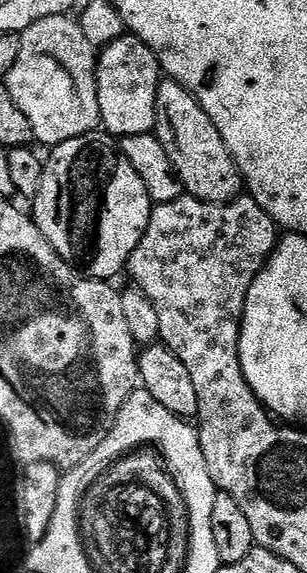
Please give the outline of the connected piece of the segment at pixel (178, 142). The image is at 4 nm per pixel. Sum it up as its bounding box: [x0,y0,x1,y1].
[154,78,243,204]

